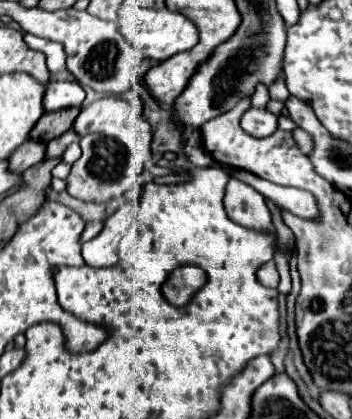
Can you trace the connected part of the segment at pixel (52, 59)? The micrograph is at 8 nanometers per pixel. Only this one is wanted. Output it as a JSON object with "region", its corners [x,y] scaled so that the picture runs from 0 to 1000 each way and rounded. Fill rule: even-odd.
{"region":[[[68,84],[68,93],[97,122],[119,122],[131,131],[131,150],[136,150],[136,165],[148,174],[188,169],[188,126],[182,126],[182,112],[170,103],[108,93],[97,84]]]}

